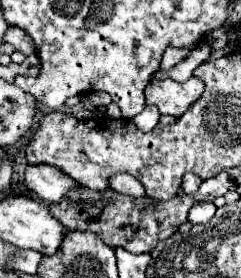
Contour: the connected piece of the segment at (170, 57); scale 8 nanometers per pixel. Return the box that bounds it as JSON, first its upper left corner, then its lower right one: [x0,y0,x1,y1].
[160,45,188,71]

